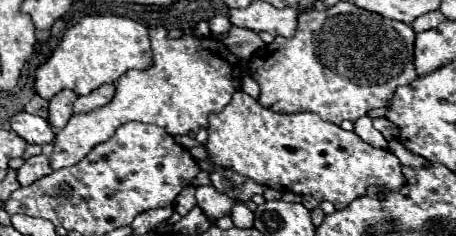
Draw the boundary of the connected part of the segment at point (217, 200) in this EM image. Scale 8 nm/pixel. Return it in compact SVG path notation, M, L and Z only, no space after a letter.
M204 185L204 187L196 187L196 199L198 199L198 207L210 217L210 219L218 219L224 215L230 215L230 209L234 205L234 201L224 195L218 193L212 185Z

